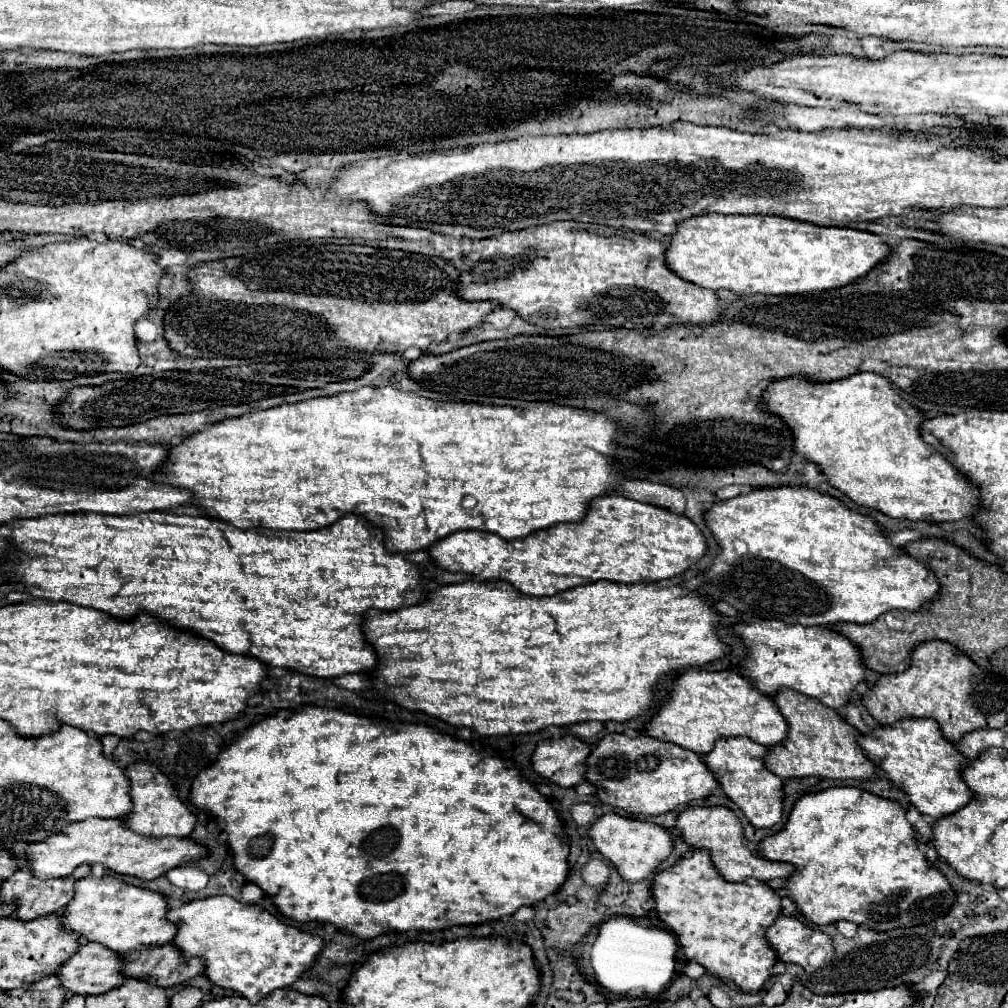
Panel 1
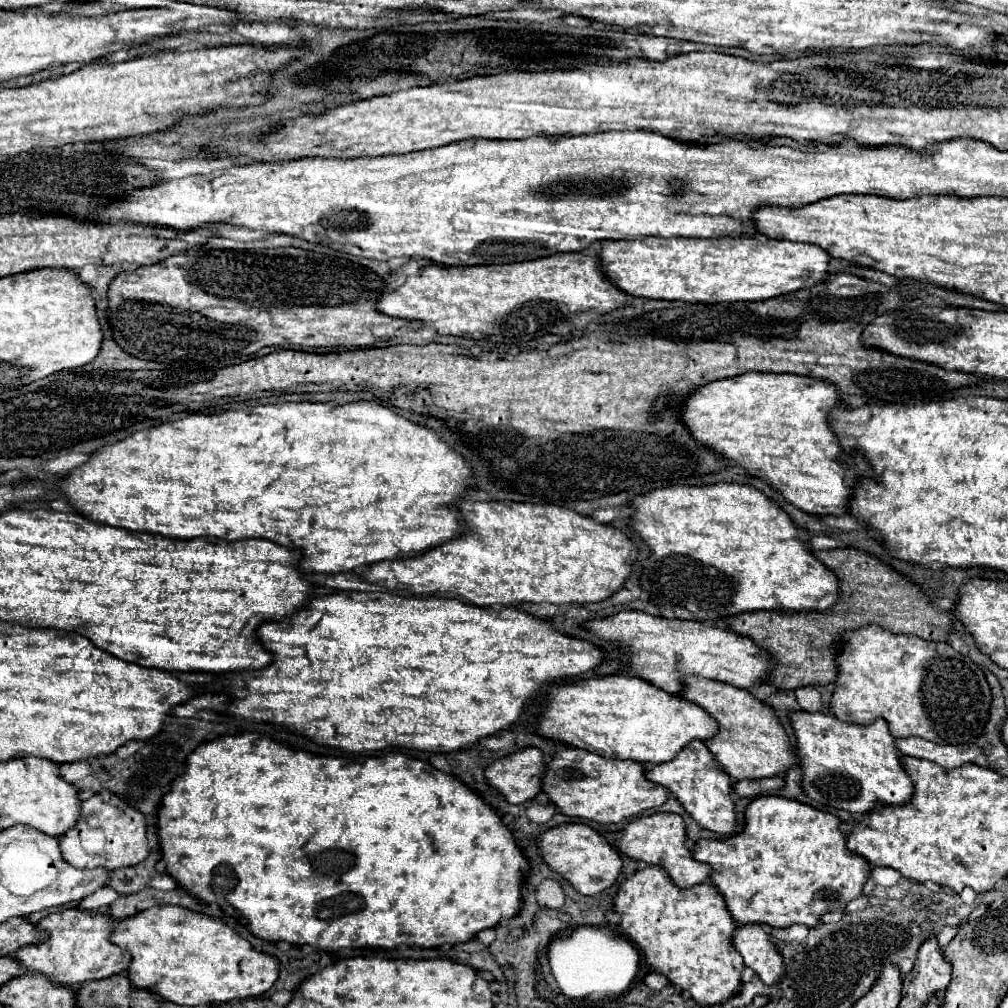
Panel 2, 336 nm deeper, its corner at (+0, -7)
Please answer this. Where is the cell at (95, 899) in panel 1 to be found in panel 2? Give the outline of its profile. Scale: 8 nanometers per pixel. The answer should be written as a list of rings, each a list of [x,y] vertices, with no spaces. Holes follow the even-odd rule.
[[[65,909],[59,913],[51,913],[37,923],[37,929],[49,933],[47,943],[41,945],[27,945],[15,953],[15,959],[23,963],[27,971],[45,975],[51,983],[71,987],[83,981],[93,979],[107,979],[111,975],[123,973],[129,963],[129,951],[121,947],[113,947],[109,935],[113,931],[113,919],[107,915],[93,915],[81,909]]]

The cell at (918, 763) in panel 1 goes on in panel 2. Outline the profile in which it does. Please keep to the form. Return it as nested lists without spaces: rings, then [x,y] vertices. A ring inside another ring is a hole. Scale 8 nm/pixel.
[[[793,711],[789,713],[791,727],[795,731],[795,753],[799,757],[799,767],[803,771],[801,789],[815,803],[831,809],[843,809],[851,813],[867,813],[875,803],[883,805],[903,805],[913,795],[913,783],[905,769],[901,767],[899,751],[895,751],[893,737],[885,719],[875,719],[871,725],[851,725],[825,715],[825,711]]]

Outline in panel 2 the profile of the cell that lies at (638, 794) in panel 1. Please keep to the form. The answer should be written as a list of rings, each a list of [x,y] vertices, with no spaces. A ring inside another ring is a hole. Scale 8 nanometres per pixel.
[[[583,749],[557,751],[545,767],[541,791],[547,793],[549,801],[555,803],[563,815],[597,821],[601,825],[623,823],[645,809],[659,807],[667,799],[665,787],[645,779],[645,769],[641,763],[605,759]]]

